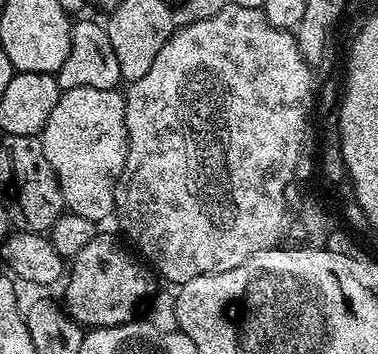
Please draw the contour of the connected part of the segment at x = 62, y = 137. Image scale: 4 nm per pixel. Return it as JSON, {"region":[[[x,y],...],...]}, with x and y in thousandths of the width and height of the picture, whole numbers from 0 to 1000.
{"region":[[[188,249],[169,257],[161,280],[146,294],[135,328],[124,328],[124,350],[103,387],[114,407],[114,429],[124,441],[124,463],[135,463],[156,531],[167,542],[172,593],[243,627],[275,630],[275,616],[302,602],[304,531],[341,427],[328,263],[317,251],[275,254],[272,249]]]}

